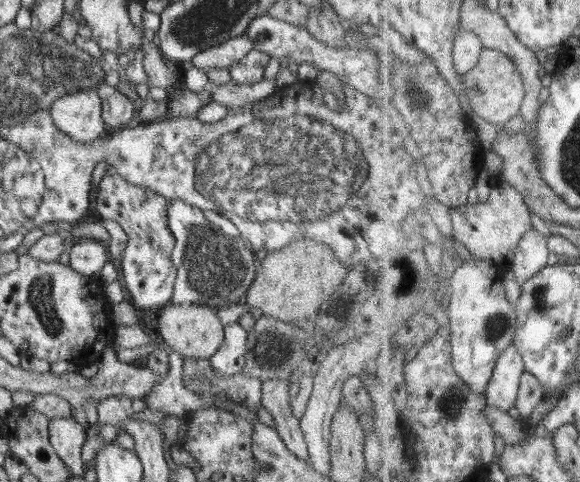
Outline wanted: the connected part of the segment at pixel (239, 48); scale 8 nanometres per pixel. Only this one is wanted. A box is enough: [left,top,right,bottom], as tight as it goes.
[180,34,253,70]

